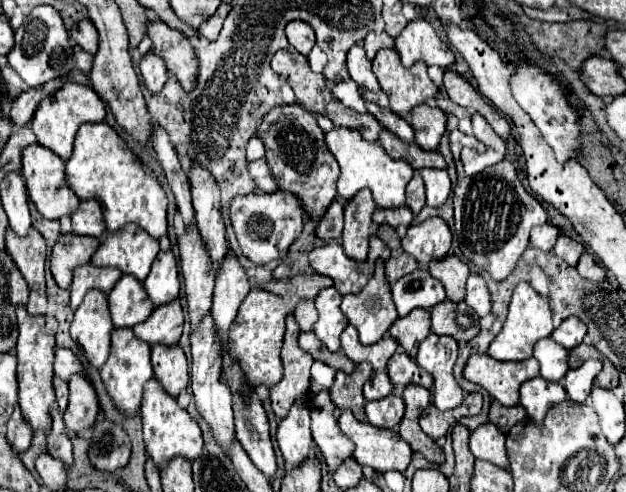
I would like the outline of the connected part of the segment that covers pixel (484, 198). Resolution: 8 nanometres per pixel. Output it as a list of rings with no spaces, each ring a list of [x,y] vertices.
[[[454,129],[450,133],[450,149],[458,169],[458,185],[454,189],[454,229],[460,251],[470,259],[478,269],[488,271],[494,281],[504,281],[516,267],[520,255],[528,247],[528,237],[534,225],[544,225],[548,213],[532,197],[518,179],[518,173],[510,161],[500,161],[494,167],[484,169],[478,175],[466,175],[460,151],[464,147],[484,147],[470,135]]]

